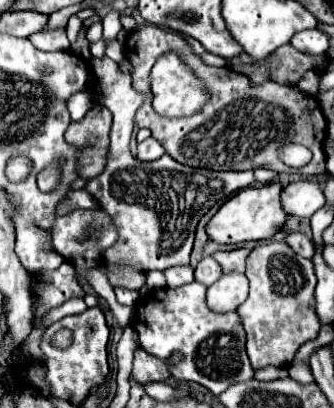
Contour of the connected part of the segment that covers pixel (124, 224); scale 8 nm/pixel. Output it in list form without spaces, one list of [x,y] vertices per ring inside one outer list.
[[[107,55],[101,59],[93,59],[91,67],[99,79],[103,97],[101,101],[113,113],[107,165],[101,175],[93,177],[87,183],[87,191],[97,195],[101,209],[111,215],[119,231],[117,243],[103,253],[103,259],[107,261],[115,259],[115,255],[123,255],[123,259],[139,263],[143,271],[165,271],[175,265],[187,265],[201,217],[221,199],[227,199],[239,189],[253,185],[253,171],[219,173],[209,169],[193,169],[177,163],[169,155],[155,161],[139,161],[131,155],[129,144],[135,125],[135,113],[147,101],[147,95],[135,91],[131,85],[131,77],[119,75],[117,63]]]

